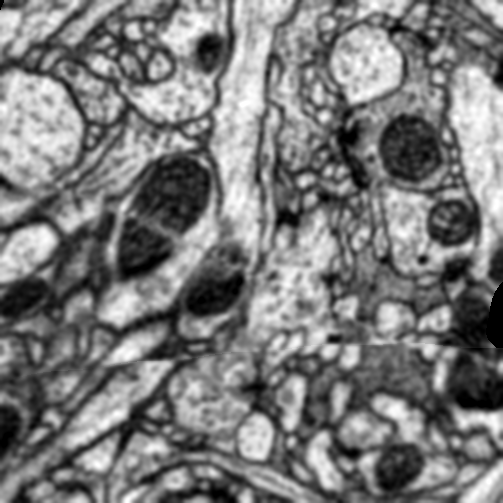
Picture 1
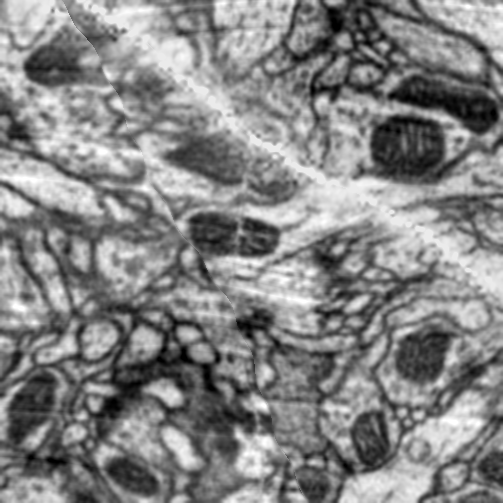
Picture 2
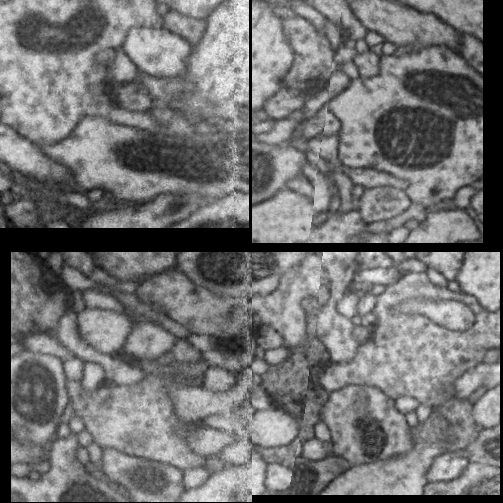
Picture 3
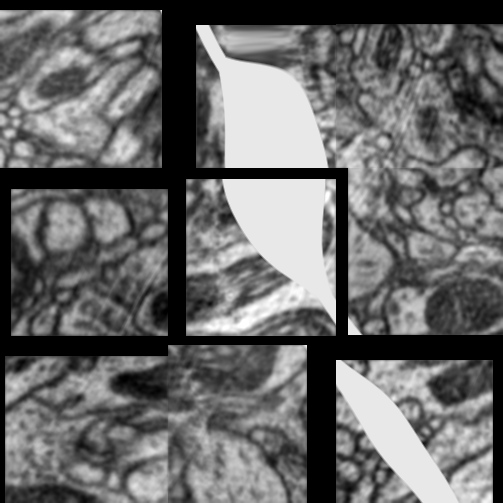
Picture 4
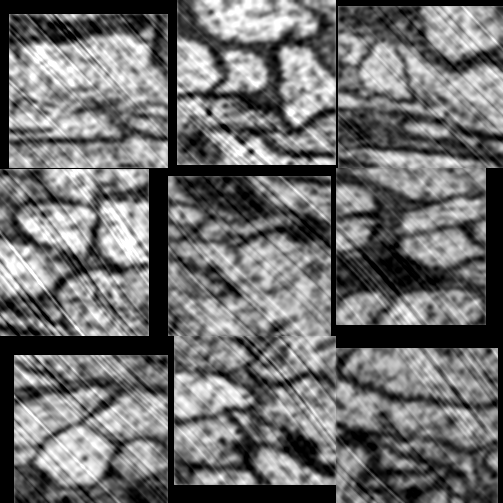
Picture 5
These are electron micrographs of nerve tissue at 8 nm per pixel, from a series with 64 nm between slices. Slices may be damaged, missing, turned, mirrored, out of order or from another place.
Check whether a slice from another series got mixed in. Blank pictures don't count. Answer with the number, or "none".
5

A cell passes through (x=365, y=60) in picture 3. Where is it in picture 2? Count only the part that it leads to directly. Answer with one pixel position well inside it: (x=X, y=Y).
(x=363, y=74)

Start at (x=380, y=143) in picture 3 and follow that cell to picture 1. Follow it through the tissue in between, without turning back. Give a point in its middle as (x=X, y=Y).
(x=197, y=35)

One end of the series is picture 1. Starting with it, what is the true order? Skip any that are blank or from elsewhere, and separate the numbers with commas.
1, 2, 4, 3

